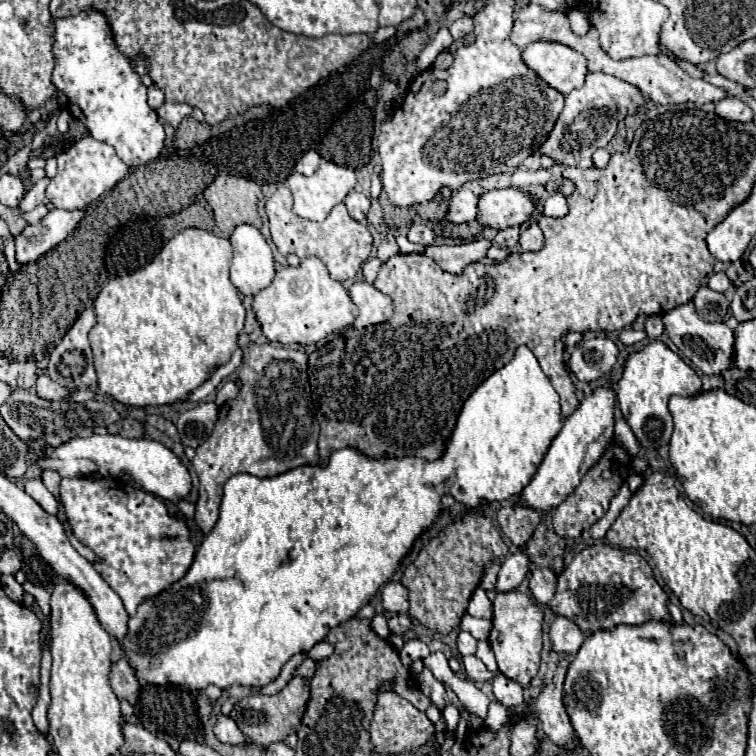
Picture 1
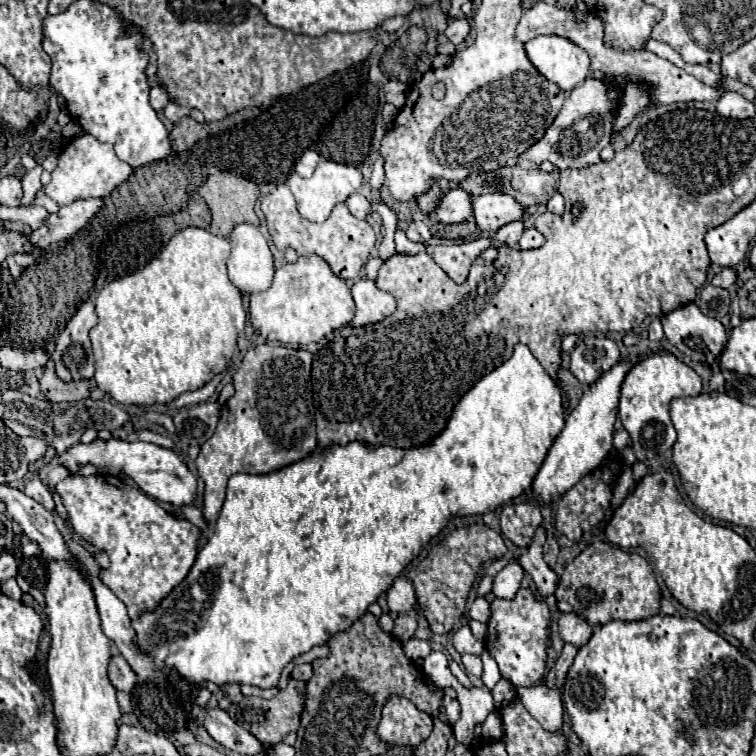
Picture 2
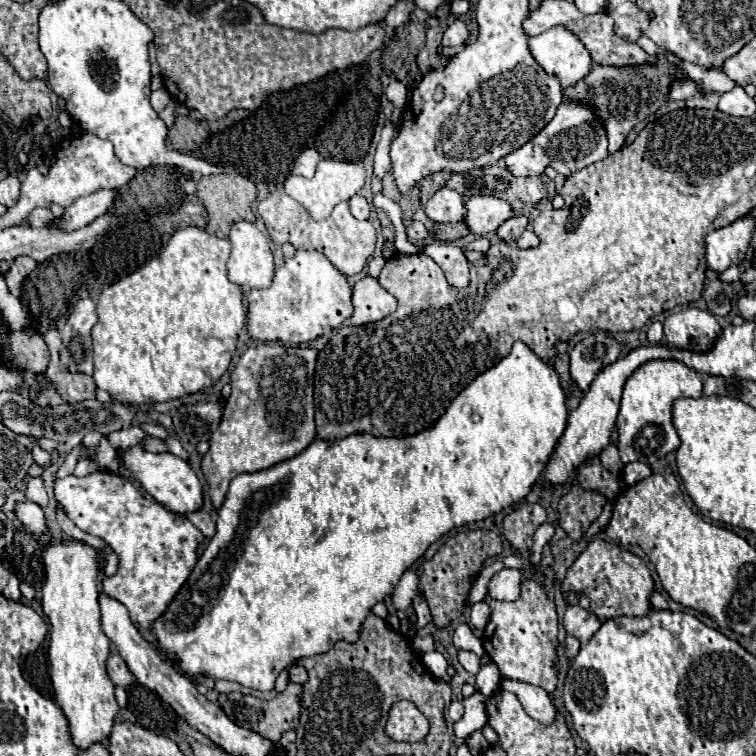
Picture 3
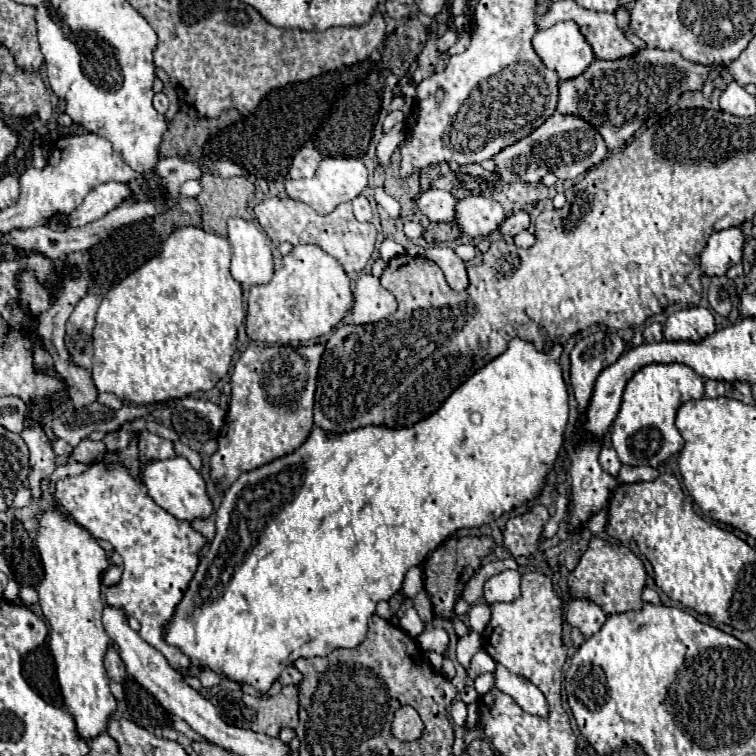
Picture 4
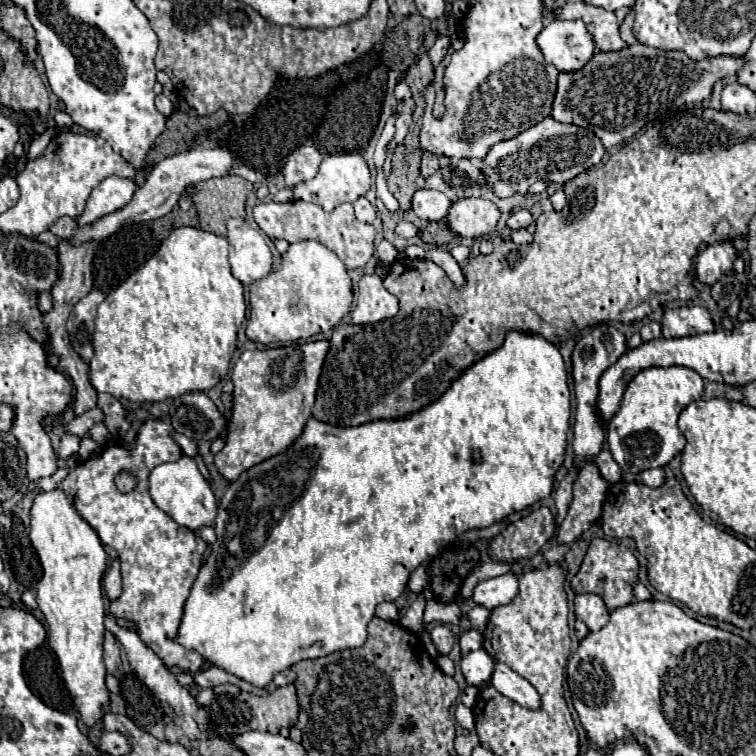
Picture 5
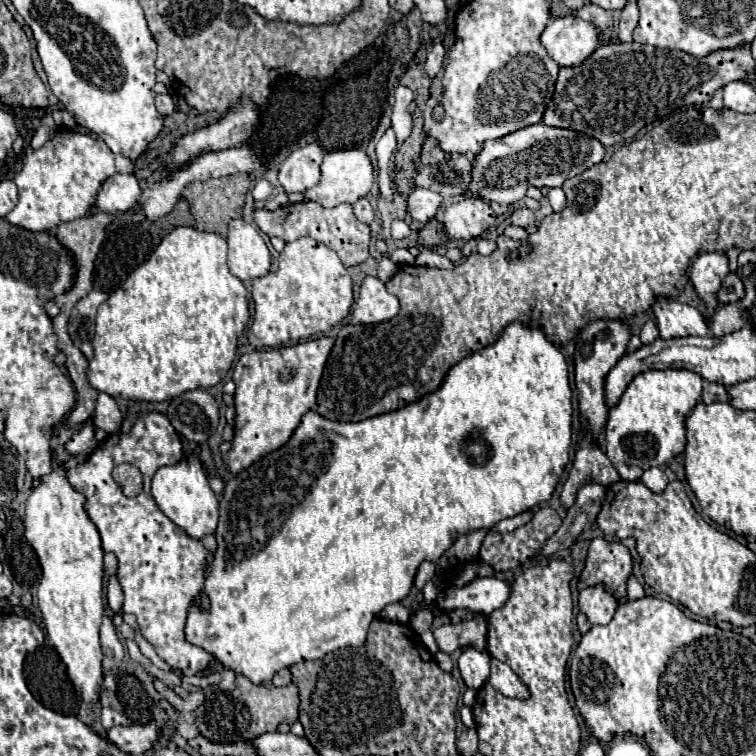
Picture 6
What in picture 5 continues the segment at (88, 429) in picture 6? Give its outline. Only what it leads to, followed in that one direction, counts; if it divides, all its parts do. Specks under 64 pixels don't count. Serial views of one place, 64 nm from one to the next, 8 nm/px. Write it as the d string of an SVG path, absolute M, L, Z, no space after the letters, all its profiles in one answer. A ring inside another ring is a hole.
M64 436L64 438L60 440L58 456L60 456L60 458L68 458L68 456L72 456L72 454L78 452L78 446L80 446L80 438L76 438L76 436Z

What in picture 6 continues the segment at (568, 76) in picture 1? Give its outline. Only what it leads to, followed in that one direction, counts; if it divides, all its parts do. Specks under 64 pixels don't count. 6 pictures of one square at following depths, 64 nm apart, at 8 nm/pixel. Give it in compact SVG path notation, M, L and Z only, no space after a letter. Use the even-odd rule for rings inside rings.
M564 16L546 24L540 42L558 66L576 66L596 50L598 30L586 20Z

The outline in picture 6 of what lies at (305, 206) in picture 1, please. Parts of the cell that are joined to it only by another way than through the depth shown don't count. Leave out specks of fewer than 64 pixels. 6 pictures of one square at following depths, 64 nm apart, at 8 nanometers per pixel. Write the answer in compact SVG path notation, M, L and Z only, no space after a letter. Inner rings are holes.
M352 148L352 150L336 150L328 152L322 162L322 176L320 182L304 192L306 200L320 202L324 208L334 208L342 202L356 202L358 198L366 196L374 184L374 174L372 174L372 164L370 158L362 148Z

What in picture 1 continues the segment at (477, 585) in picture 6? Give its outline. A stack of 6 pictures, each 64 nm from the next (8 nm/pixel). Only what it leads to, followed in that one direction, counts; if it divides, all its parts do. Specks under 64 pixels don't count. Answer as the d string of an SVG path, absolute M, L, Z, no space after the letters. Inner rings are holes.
M516 552L508 556L502 562L502 568L498 572L498 582L496 582L496 592L510 592L520 586L524 576L530 570L530 556L526 552Z

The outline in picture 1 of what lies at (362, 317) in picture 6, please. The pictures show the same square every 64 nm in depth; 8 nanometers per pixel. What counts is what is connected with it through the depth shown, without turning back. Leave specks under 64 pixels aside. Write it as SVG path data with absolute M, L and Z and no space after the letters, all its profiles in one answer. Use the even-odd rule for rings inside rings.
M354 282L348 292L352 302L358 308L358 318L354 322L354 328L362 330L366 326L374 326L374 324L382 324L390 320L392 308L394 308L390 296L378 292L368 282Z

